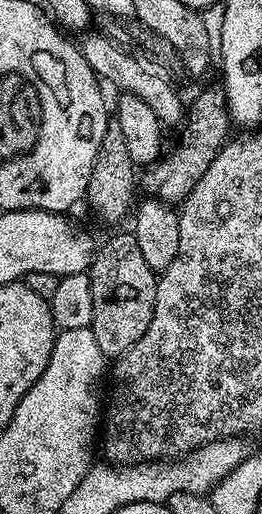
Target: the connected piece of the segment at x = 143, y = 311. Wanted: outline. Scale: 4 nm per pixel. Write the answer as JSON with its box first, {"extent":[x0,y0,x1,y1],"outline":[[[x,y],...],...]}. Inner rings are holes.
{"extent":[90,234,157,357],"outline":[[[135,234],[112,235],[92,256],[90,268],[94,293],[94,317],[91,330],[105,357],[119,357],[150,329],[150,317],[154,317],[157,272],[146,265],[142,249],[138,249]]]}

